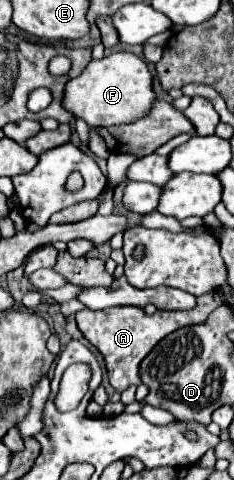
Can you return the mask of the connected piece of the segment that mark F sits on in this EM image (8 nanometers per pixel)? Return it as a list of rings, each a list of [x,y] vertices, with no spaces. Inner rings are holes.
[[[120,51],[102,59],[92,59],[78,77],[70,79],[70,83],[66,83],[62,105],[90,127],[110,127],[144,117],[150,111],[154,97],[148,65],[138,55]]]

